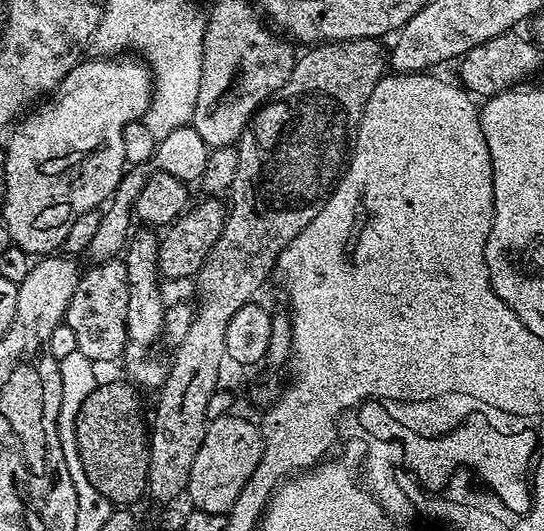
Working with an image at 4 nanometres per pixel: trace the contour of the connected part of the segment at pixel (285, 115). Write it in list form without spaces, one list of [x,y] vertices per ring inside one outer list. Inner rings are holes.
[[[341,39],[338,41],[332,41],[330,43],[321,43],[315,46],[312,46],[310,49],[304,50],[307,51],[298,56],[295,60],[295,68],[293,69],[293,73],[289,77],[289,81],[285,81],[285,85],[281,90],[277,92],[277,94],[273,97],[274,101],[268,101],[263,104],[262,107],[259,108],[258,111],[255,112],[254,115],[251,116],[251,122],[247,124],[247,128],[243,131],[243,135],[239,139],[237,144],[239,149],[239,160],[237,161],[237,171],[235,180],[232,181],[231,186],[229,188],[229,196],[231,195],[232,203],[229,203],[229,210],[227,212],[227,220],[225,221],[225,225],[221,229],[221,237],[217,237],[217,245],[213,245],[213,249],[209,253],[209,257],[204,261],[201,265],[201,269],[199,270],[199,274],[197,276],[197,282],[199,282],[199,299],[197,298],[197,306],[195,308],[195,316],[193,317],[193,325],[189,325],[189,333],[185,336],[185,341],[181,341],[181,345],[179,347],[174,348],[173,354],[175,355],[172,359],[169,359],[169,366],[167,369],[167,376],[165,377],[165,381],[163,382],[163,386],[158,388],[157,395],[159,395],[159,400],[155,403],[155,420],[152,418],[149,423],[149,446],[151,448],[151,452],[149,453],[149,469],[147,470],[147,489],[146,494],[148,496],[152,495],[153,498],[156,499],[159,503],[171,503],[174,501],[178,495],[182,496],[187,489],[187,482],[189,481],[189,469],[193,469],[193,457],[197,457],[197,449],[201,449],[201,441],[205,441],[205,433],[207,432],[207,425],[208,425],[208,417],[207,417],[207,406],[209,405],[209,397],[217,390],[220,386],[219,383],[219,362],[224,362],[225,356],[227,354],[227,350],[225,349],[225,329],[229,321],[233,319],[233,313],[237,313],[237,309],[241,309],[246,305],[246,303],[252,302],[256,298],[255,294],[258,293],[259,290],[263,287],[263,282],[266,281],[267,278],[272,278],[273,272],[275,270],[275,263],[281,257],[281,253],[285,249],[285,245],[289,245],[289,241],[293,241],[293,237],[297,237],[297,233],[301,233],[301,229],[305,229],[305,225],[309,225],[309,221],[313,221],[313,217],[317,217],[317,213],[321,213],[321,209],[325,205],[325,201],[329,196],[331,196],[332,191],[335,189],[335,185],[337,180],[340,178],[341,172],[344,170],[345,167],[345,160],[348,158],[349,155],[349,144],[352,142],[353,136],[355,131],[359,128],[359,122],[361,121],[361,117],[363,116],[363,110],[365,109],[365,105],[369,101],[369,97],[373,93],[373,89],[377,85],[377,81],[382,79],[385,72],[388,70],[389,67],[389,59],[388,56],[385,54],[385,47],[383,51],[382,42],[379,39]]]

